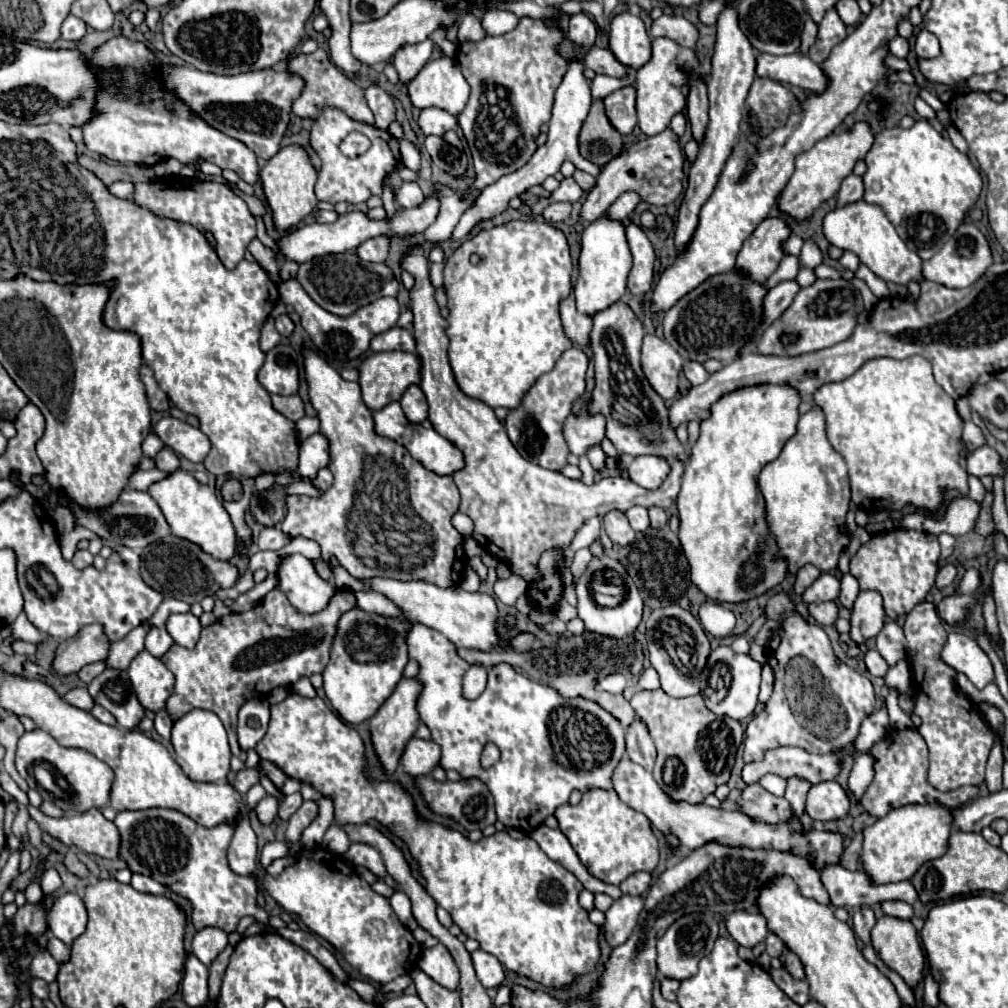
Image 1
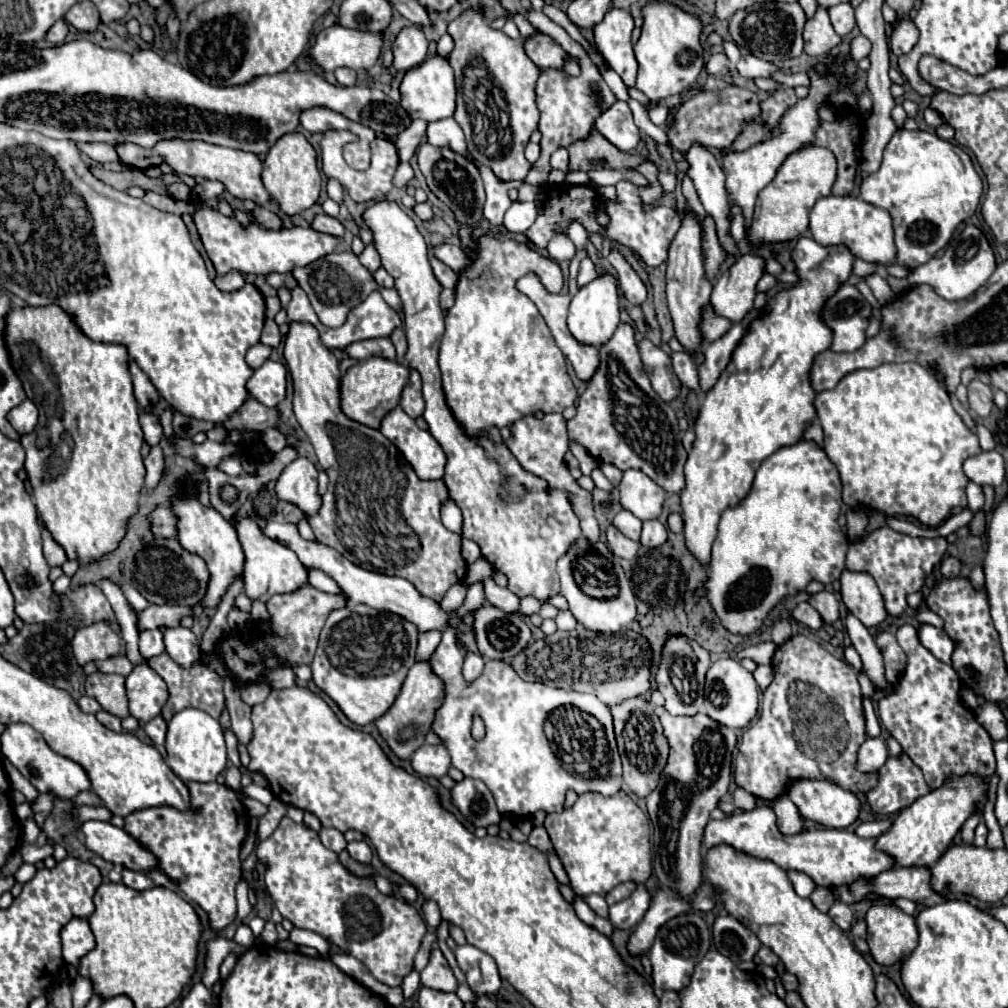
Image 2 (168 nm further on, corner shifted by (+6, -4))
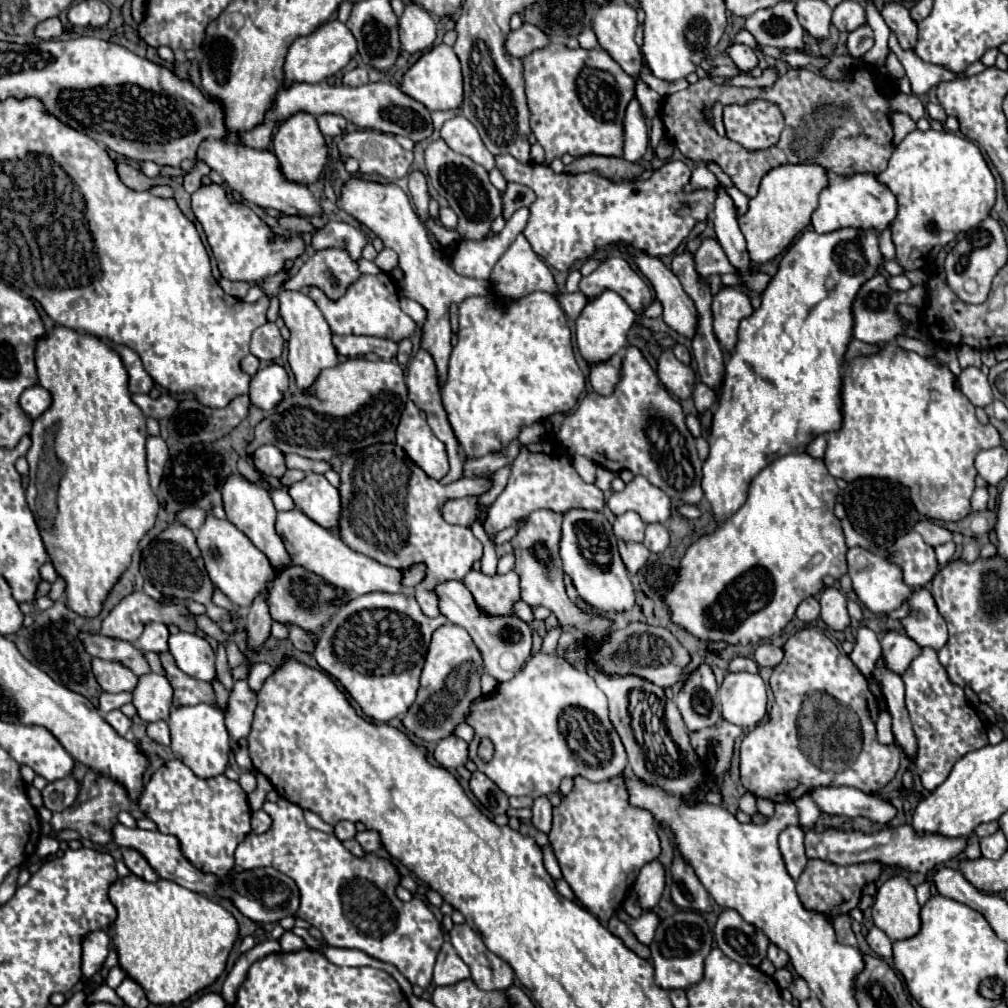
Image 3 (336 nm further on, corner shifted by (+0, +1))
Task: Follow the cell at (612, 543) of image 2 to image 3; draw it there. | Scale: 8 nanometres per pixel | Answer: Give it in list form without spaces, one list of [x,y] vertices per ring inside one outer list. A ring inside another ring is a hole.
[[[618,540],[618,552],[620,552],[620,558],[622,558],[628,574],[636,574],[650,556],[650,550],[644,544],[624,542],[624,540]]]

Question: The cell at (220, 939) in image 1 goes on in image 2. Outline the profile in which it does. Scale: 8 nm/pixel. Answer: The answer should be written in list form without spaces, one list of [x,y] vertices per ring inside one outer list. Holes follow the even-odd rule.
[[[216,937],[216,939],[210,939],[206,943],[206,957],[204,957],[204,975],[202,975],[202,983],[212,989],[212,985],[218,981],[218,969],[224,961],[224,957],[230,953],[230,951],[236,951],[236,943],[224,939],[224,937]]]

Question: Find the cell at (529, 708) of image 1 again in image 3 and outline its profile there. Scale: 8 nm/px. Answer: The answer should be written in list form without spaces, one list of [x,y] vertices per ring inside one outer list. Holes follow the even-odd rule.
[[[542,652],[534,654],[510,682],[498,684],[492,696],[476,700],[466,722],[476,730],[476,736],[470,742],[470,760],[474,760],[478,770],[496,782],[498,788],[508,796],[550,796],[558,790],[560,780],[566,776],[580,774],[592,782],[604,782],[620,776],[626,768],[626,752],[618,732],[608,720],[604,692],[582,668],[576,668],[558,656],[548,656]],[[570,706],[584,708],[586,712],[594,714],[602,726],[606,726],[612,744],[612,756],[606,764],[592,768],[580,762],[568,748],[566,738],[558,730],[558,716]],[[482,738],[488,738],[494,744],[494,756],[490,762],[482,762],[478,758]]]

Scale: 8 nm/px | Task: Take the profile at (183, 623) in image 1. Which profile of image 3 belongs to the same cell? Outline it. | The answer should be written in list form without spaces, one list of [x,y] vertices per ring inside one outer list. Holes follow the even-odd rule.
[[[178,632],[170,636],[168,640],[170,654],[176,660],[176,666],[188,674],[190,678],[212,682],[212,690],[216,694],[218,706],[224,710],[228,702],[228,690],[224,688],[222,682],[218,682],[216,676],[216,654],[212,646],[206,642],[202,634],[192,634],[192,632]]]

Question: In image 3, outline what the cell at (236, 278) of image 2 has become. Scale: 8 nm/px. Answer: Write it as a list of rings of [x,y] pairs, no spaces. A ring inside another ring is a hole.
[[[218,280],[218,284],[222,286],[222,290],[226,292],[226,294],[232,294],[234,298],[244,298],[246,294],[248,294],[248,288],[250,288],[250,284],[246,284],[246,282],[230,282],[230,280]]]

